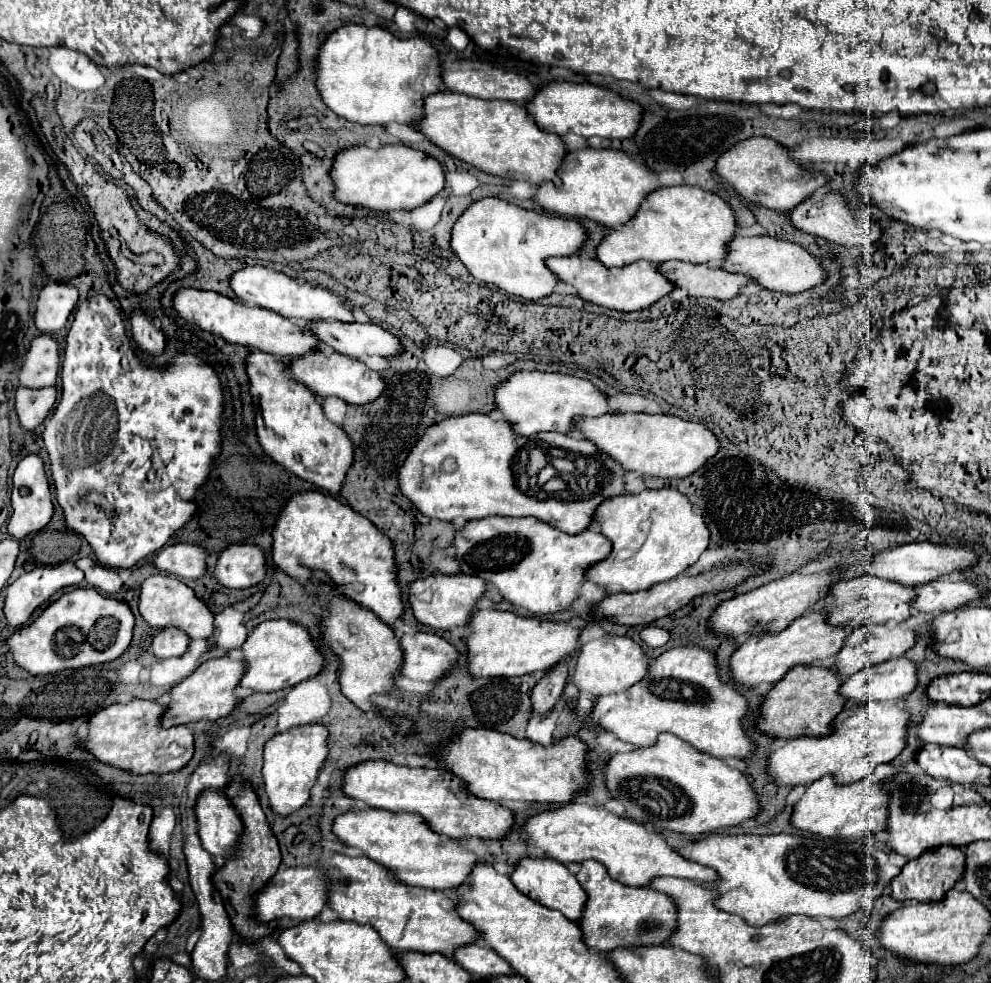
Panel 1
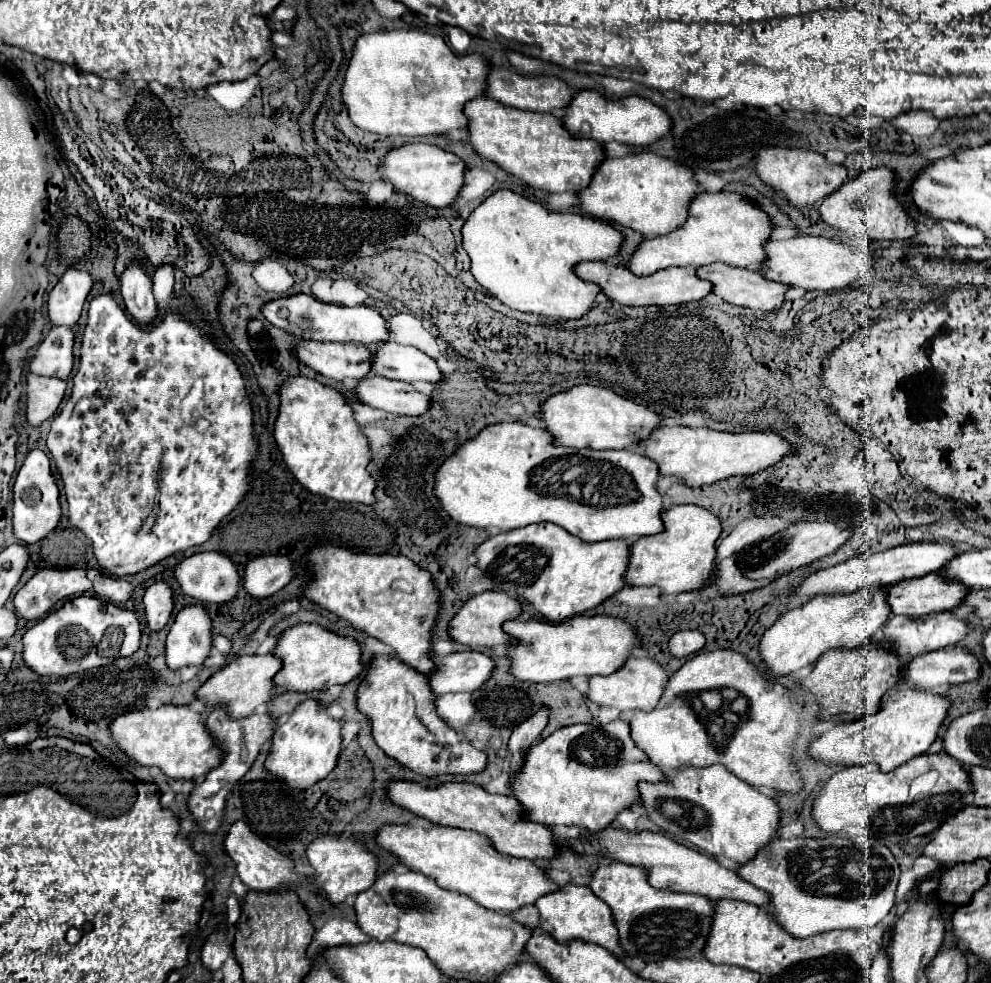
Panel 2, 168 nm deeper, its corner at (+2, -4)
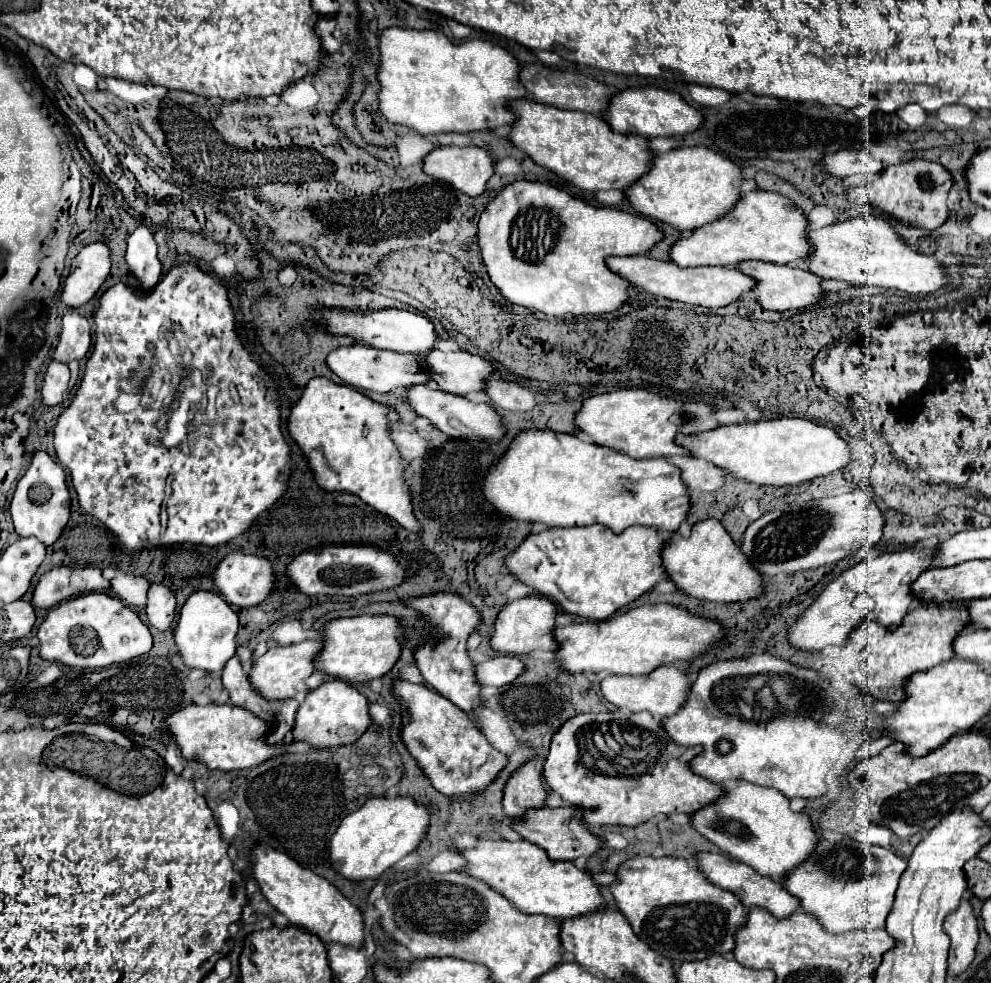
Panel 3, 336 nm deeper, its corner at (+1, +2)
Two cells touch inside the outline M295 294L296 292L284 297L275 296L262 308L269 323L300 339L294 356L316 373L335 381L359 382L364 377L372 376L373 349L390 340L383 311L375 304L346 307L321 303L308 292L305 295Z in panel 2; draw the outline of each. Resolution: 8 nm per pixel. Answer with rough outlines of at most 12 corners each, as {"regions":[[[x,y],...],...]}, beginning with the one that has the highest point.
{"regions":[[[313,295],[273,297],[265,319],[298,339],[390,340],[375,304],[332,305]],[[300,339],[294,356],[339,382],[374,374],[362,344]]]}

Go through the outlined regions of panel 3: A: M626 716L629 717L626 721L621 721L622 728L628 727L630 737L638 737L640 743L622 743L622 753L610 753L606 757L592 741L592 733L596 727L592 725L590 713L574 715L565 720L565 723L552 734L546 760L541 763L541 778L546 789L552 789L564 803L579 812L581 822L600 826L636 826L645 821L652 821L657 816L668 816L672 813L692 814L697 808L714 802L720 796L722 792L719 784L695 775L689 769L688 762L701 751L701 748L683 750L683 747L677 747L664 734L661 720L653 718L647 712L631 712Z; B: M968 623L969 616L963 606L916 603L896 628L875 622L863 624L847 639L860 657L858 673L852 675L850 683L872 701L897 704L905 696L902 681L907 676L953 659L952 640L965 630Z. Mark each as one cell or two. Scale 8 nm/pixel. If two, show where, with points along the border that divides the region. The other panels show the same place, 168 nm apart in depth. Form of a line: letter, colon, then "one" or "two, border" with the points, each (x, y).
A: one
B: one

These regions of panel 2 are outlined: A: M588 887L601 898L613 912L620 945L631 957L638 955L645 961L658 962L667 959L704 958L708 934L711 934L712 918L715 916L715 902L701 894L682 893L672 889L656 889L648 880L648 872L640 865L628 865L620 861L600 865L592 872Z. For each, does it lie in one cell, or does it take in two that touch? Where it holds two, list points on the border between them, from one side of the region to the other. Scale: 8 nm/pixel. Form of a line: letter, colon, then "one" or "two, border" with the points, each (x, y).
A: one

